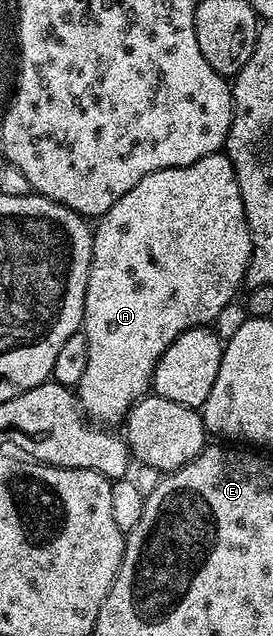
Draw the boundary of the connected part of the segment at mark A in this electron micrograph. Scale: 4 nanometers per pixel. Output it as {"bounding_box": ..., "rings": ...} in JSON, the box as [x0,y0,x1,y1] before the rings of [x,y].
{"bounding_box":[76,152,252,428],"rings":[[[222,152],[204,156],[187,166],[168,168],[144,176],[144,180],[140,180],[140,184],[136,184],[136,188],[124,192],[124,196],[120,196],[120,200],[116,200],[116,204],[112,204],[112,208],[108,208],[108,212],[97,219],[93,231],[92,260],[88,272],[88,284],[84,296],[84,316],[82,317],[84,333],[88,340],[88,368],[84,368],[84,376],[80,376],[76,387],[76,397],[78,405],[82,408],[82,413],[91,422],[101,424],[106,428],[114,428],[117,422],[119,425],[125,419],[130,409],[134,407],[134,403],[151,393],[154,369],[160,356],[172,344],[172,340],[176,340],[176,336],[180,336],[186,330],[194,330],[197,326],[209,327],[216,320],[216,316],[220,316],[220,308],[224,308],[229,302],[233,302],[239,297],[238,289],[243,289],[246,281],[246,269],[252,256],[252,240],[250,239],[250,229],[246,223],[244,200],[240,196],[240,188],[236,184],[234,165]]]}

